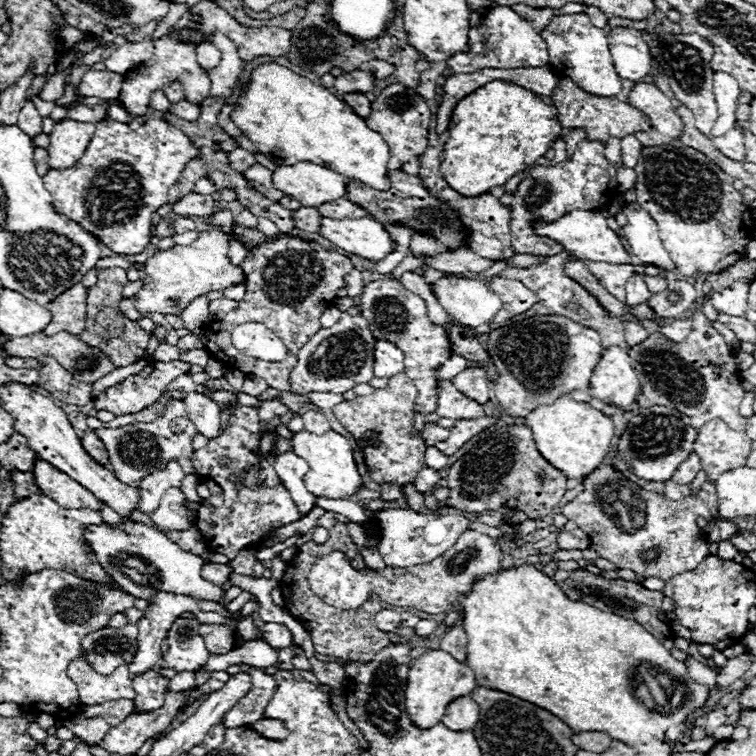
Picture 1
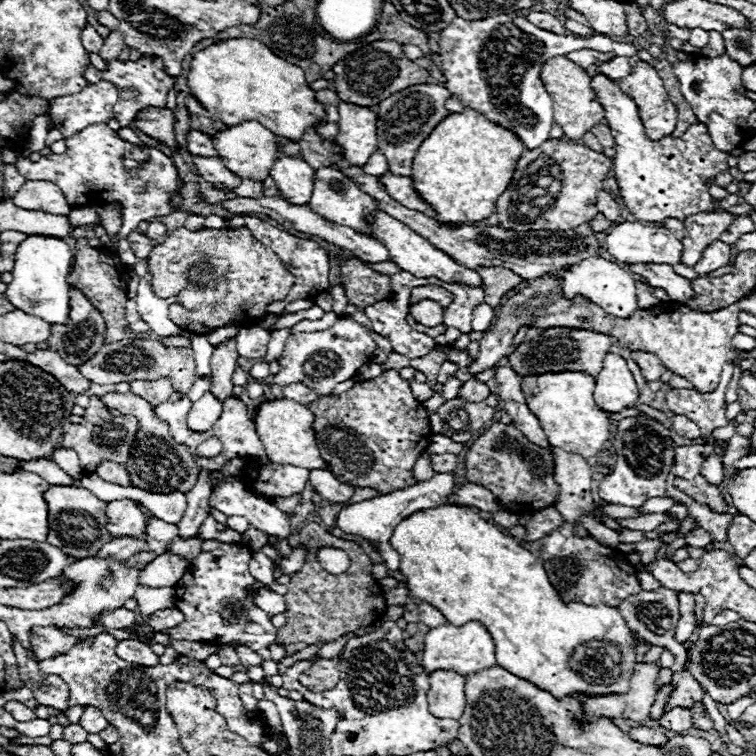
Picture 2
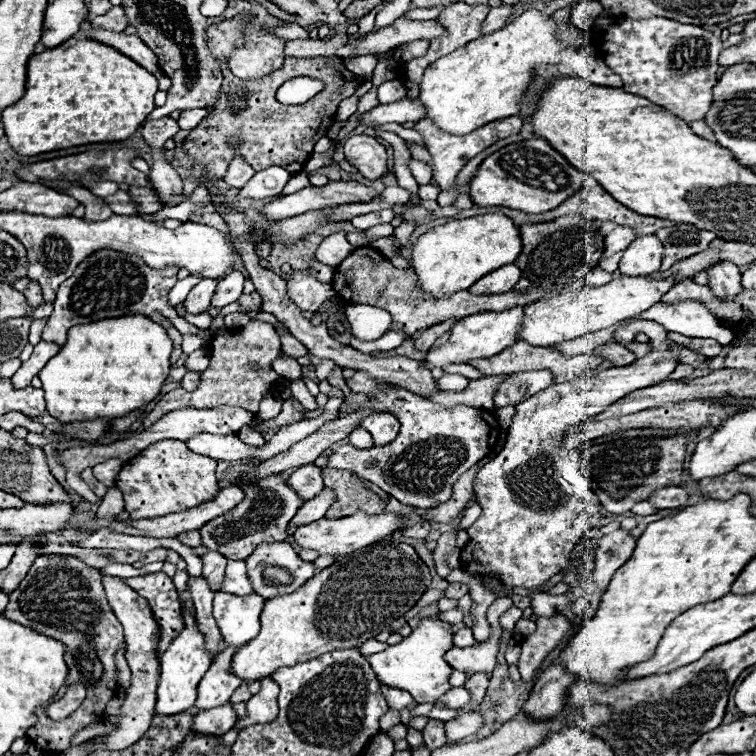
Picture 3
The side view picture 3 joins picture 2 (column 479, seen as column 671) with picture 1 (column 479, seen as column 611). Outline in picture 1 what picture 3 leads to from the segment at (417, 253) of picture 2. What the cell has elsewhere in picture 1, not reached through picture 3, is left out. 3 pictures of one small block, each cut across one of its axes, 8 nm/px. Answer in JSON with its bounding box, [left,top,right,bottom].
[432,278,502,328]

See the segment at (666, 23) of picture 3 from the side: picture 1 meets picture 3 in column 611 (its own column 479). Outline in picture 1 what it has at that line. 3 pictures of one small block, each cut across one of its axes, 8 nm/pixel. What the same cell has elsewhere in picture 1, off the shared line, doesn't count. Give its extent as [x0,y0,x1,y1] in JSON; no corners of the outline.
[446,6,548,74]

